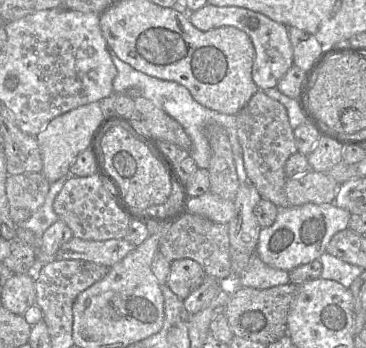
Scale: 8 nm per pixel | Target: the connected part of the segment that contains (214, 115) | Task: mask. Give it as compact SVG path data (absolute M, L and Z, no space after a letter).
M109 47L108 52L111 56L112 62L117 69L116 77L113 80L113 91L115 94L125 93L129 88L138 88L141 96L151 100L157 107L165 111L168 115L179 122L192 141L192 146L189 152L186 154L189 154L193 158L198 168L200 169L208 169L211 156L211 149L204 134L204 128L211 124L219 124L223 126L229 134L238 180L240 184L247 182L250 183L244 166L243 150L238 139L236 115L223 114L209 109L197 102L192 97L189 90L180 83L161 80L149 76L141 71L134 69L131 65L122 61Z

